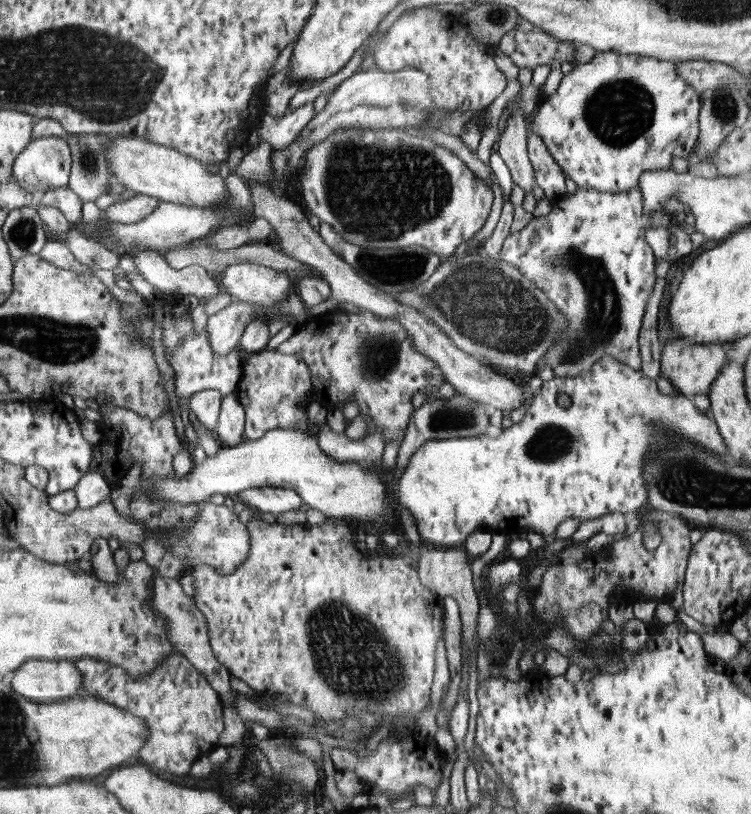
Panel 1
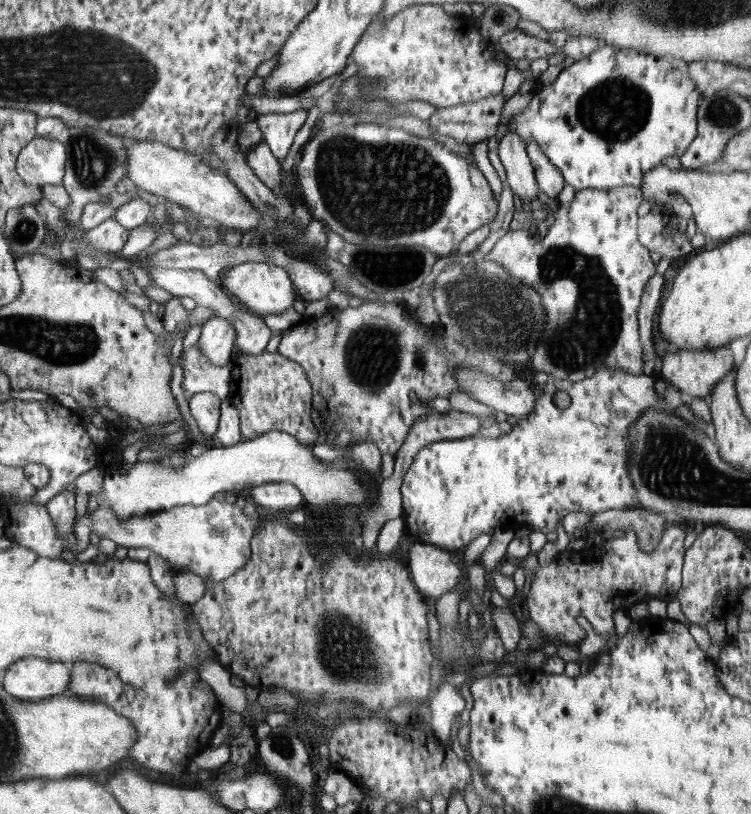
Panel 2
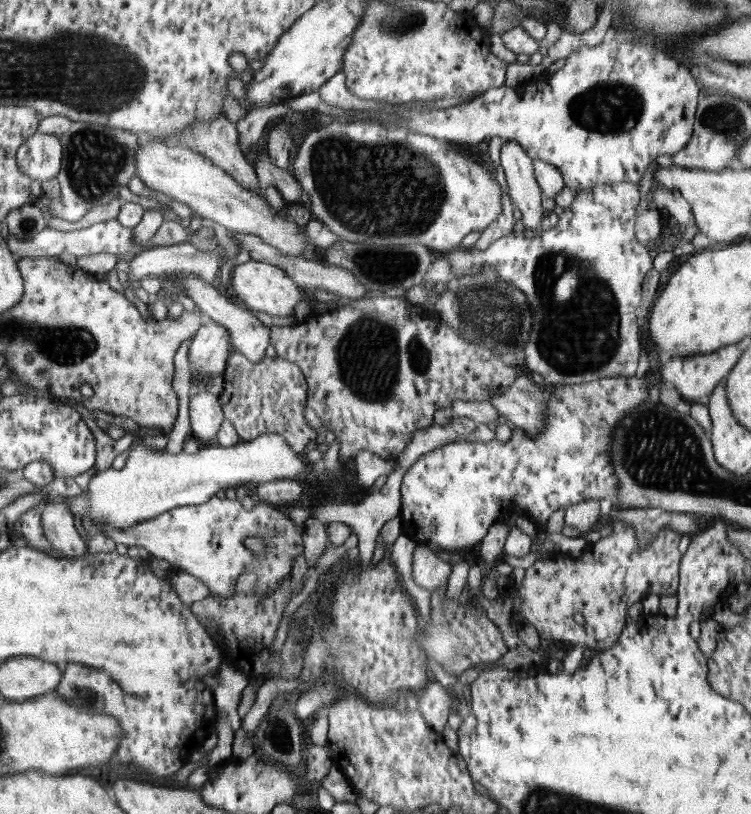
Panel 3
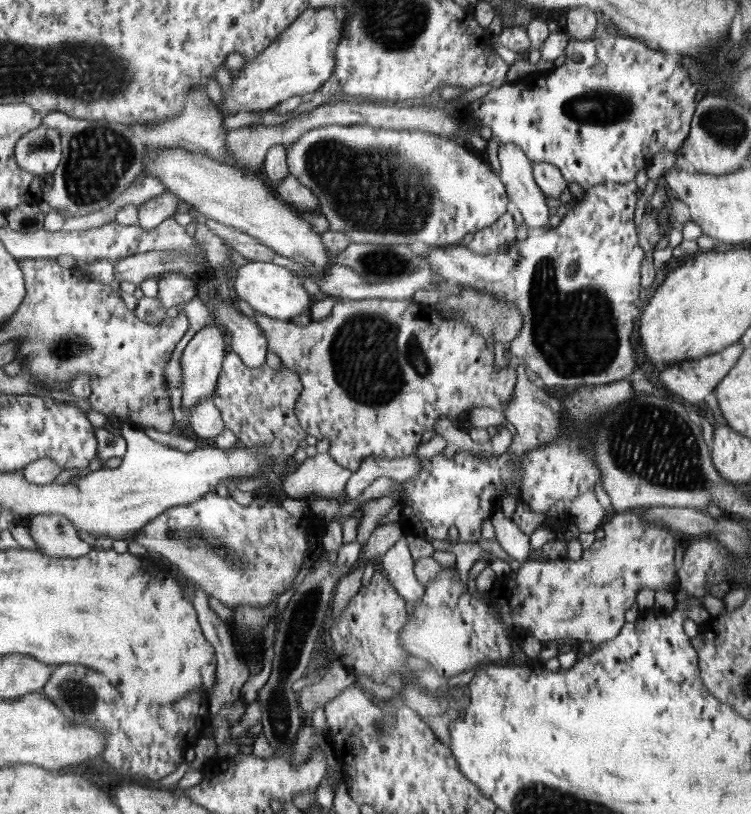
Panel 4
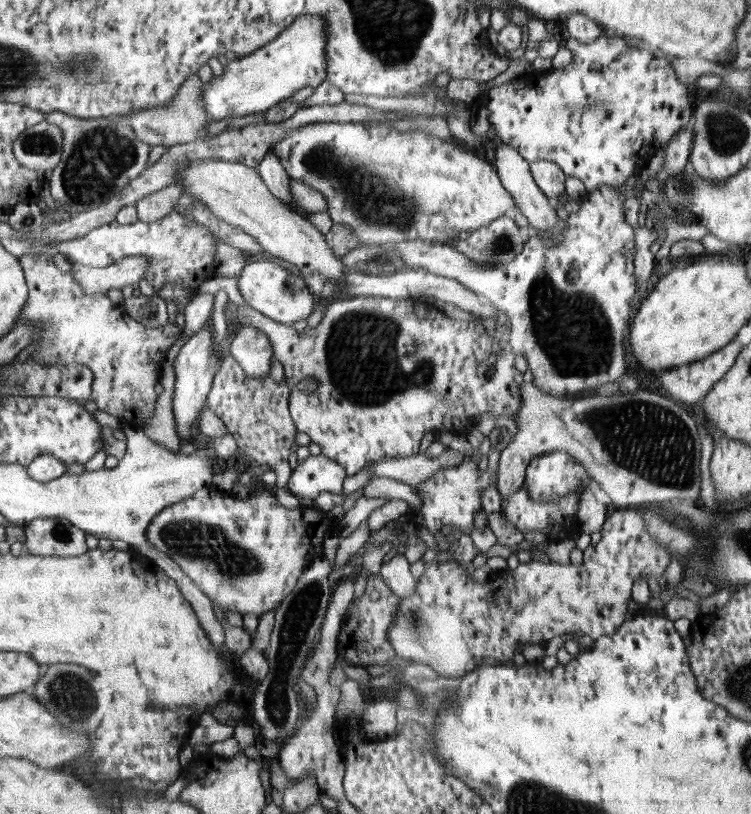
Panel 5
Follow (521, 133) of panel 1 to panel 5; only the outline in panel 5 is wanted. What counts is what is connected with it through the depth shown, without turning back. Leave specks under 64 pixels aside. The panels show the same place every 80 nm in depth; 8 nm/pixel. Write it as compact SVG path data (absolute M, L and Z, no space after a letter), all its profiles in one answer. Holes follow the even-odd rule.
M501 145L496 151L496 168L499 169L499 175L503 179L504 188L508 189L511 196L515 199L515 206L520 208L522 214L526 216L529 222L528 226L532 232L551 234L551 231L558 227L558 217L554 202L551 201L543 190L536 184L533 174L530 170L530 163L521 155L521 152L510 145Z

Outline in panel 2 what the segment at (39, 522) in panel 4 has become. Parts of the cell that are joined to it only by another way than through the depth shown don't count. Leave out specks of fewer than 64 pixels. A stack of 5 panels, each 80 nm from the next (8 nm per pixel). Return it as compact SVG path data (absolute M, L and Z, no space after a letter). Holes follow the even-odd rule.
M62 491L53 496L45 505L54 524L59 529L59 534L69 543L75 539L75 494L70 491Z

